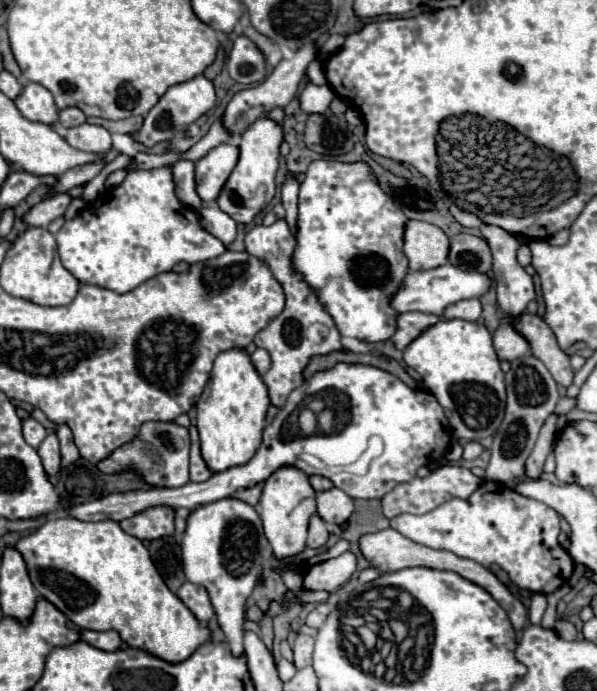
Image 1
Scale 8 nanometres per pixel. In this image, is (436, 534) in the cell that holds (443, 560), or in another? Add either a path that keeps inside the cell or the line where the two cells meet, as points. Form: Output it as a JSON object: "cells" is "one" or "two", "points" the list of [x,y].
{"cells":"two","points":[[390,527],[401,533],[404,537],[420,543],[420,545],[449,551],[455,553],[458,557],[476,561],[482,567],[489,568]]}

